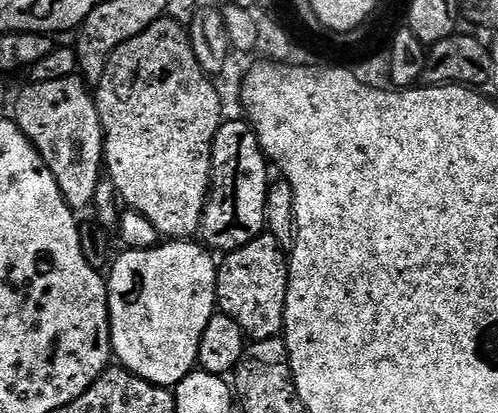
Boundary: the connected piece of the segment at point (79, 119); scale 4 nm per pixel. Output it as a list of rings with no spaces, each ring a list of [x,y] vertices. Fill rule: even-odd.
[[[79,76],[66,79],[54,79],[46,83],[29,84],[29,89],[20,93],[16,101],[16,126],[30,139],[30,143],[40,152],[40,158],[50,167],[66,203],[73,211],[81,211],[93,204],[98,191],[98,183],[105,172],[104,164],[104,128],[96,110],[96,99],[93,90]]]

